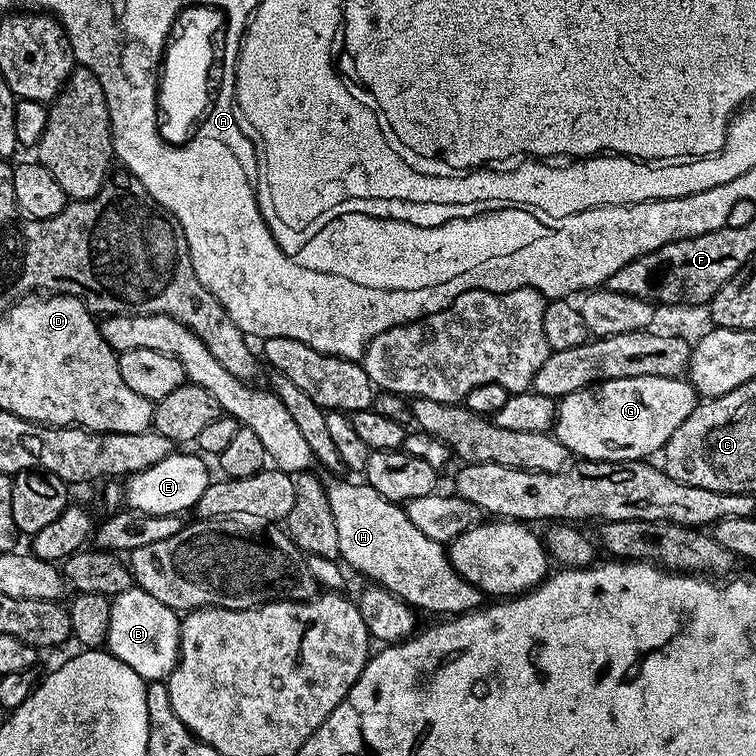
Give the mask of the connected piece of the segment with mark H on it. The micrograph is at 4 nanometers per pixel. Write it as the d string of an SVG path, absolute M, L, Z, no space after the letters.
M340 478L329 479L326 489L338 530L339 559L349 569L361 572L368 582L384 588L421 613L448 612L444 614L449 617L462 616L485 603L485 593L456 573L448 561L445 545L426 538L397 501L387 500L367 482L347 484L336 479Z

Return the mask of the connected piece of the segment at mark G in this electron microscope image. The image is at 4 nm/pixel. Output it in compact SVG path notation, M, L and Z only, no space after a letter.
M614 378L561 396L556 406L554 435L580 460L643 460L659 453L665 442L690 418L698 393L687 379Z

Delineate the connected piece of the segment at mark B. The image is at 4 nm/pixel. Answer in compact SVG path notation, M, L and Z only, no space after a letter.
M130 587L111 597L110 626L106 641L107 651L118 662L126 662L134 674L146 682L167 681L169 674L180 660L181 617L170 606L162 606L158 598L146 594L146 590Z

